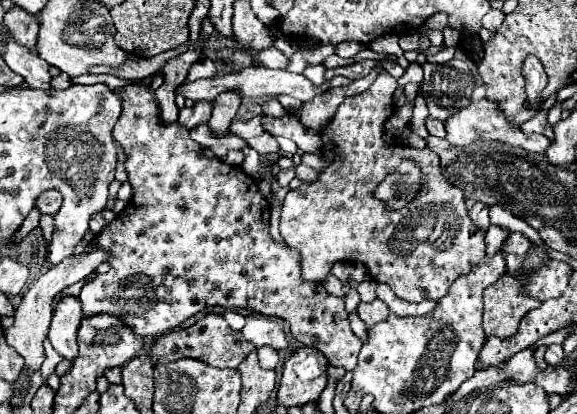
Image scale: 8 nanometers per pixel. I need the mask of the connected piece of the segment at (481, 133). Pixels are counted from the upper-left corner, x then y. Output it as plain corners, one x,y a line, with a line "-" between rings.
489,100
471,102
469,106
461,108
451,118
447,118
447,122
443,122
443,124
445,124
445,132
447,132
445,140
451,146
469,146
471,142
477,142
477,140
485,140
485,142
493,140
493,142
503,142
503,144
509,144
509,146
519,146
527,152
537,152
537,154
543,154
549,146
549,140
545,136
541,136
541,134
523,134
521,130
507,124
505,116
497,108
497,104
489,102

